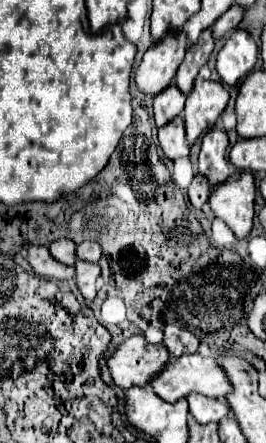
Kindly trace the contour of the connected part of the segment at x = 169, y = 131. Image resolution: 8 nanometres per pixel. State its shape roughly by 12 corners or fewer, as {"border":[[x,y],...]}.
{"border":[[181,116],[159,128],[159,144],[169,160],[189,156]]}

